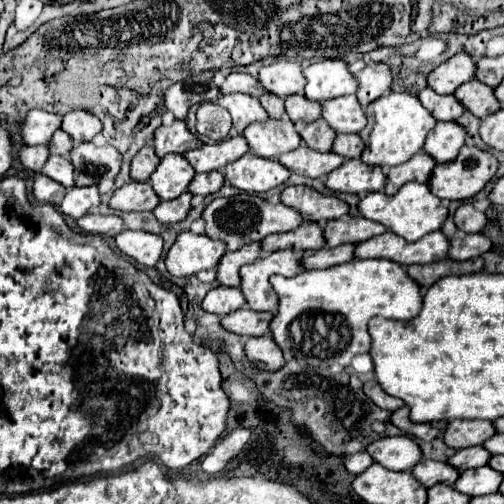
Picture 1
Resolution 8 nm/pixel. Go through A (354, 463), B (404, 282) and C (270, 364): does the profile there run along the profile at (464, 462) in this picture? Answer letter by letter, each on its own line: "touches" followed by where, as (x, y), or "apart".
A: apart
B: apart
C: apart

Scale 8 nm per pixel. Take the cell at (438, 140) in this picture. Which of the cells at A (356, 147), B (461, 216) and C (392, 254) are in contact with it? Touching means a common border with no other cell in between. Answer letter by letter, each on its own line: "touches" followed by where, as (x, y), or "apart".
A: apart
B: apart
C: apart

